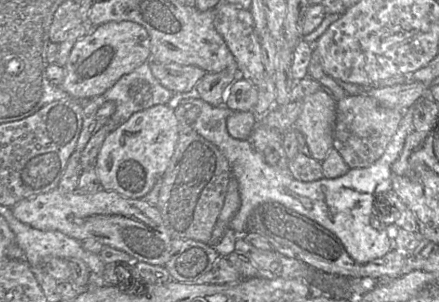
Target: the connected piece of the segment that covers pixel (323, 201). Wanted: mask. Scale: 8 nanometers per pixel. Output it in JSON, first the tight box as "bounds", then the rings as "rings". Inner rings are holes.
{"bounds":[177,91,414,264],"rings":[[[196,91],[178,94],[177,99],[180,104],[191,104],[200,108],[201,112],[192,125],[193,129],[222,152],[231,167],[231,176],[238,182],[241,205],[229,227],[234,232],[247,234],[247,220],[251,212],[262,203],[277,202],[333,231],[335,239],[342,241],[349,256],[358,264],[367,264],[382,258],[394,249],[391,232],[398,227],[376,229],[371,224],[371,218],[377,198],[392,190],[391,166],[401,154],[407,136],[414,130],[413,106],[403,112],[398,129],[384,153],[371,166],[350,169],[345,175],[335,179],[322,178],[314,182],[302,182],[293,177],[289,168],[270,166],[264,155],[257,152],[248,139],[237,140],[230,136],[226,120],[234,111],[224,104],[214,107],[202,100]]]}

